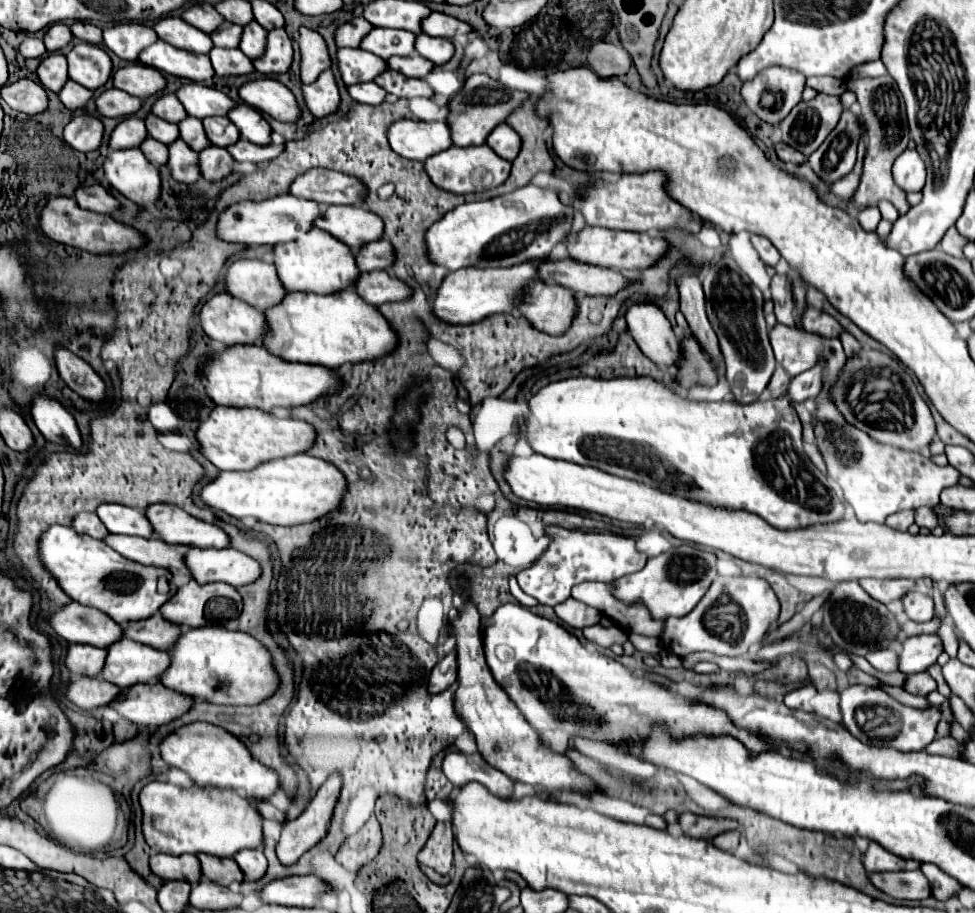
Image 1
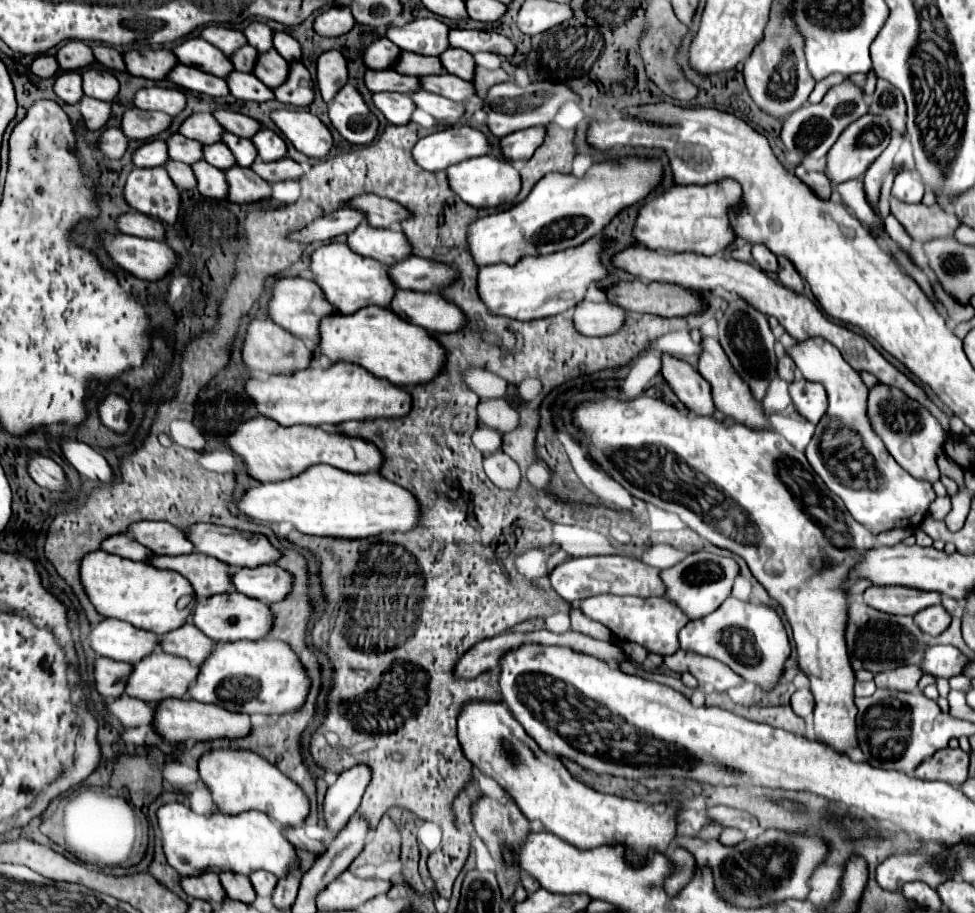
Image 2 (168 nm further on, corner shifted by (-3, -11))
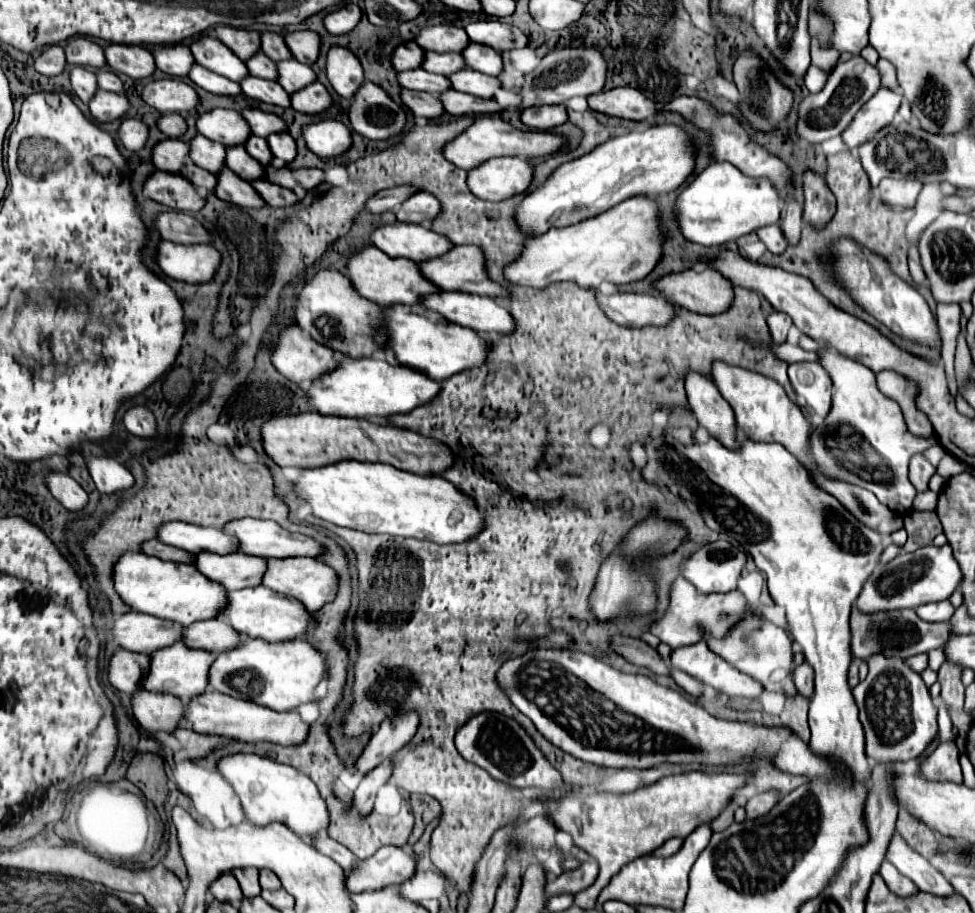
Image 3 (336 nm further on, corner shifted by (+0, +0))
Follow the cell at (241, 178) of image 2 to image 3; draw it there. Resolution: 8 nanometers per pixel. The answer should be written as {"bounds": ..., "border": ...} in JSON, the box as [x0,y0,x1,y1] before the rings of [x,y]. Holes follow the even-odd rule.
{"bounds":[251,178,299,206],"border":[[[257,178],[257,180],[251,180],[251,184],[255,186],[255,190],[259,192],[259,196],[269,204],[269,206],[293,206],[299,202],[299,198],[289,190],[289,188],[283,188],[275,182],[269,182],[267,178]]]}

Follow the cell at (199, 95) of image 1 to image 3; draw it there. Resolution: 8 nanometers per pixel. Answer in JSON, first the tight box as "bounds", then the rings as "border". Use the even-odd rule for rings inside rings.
{"bounds":[241,108,287,138],"border":[[[245,108],[245,110],[241,110],[241,114],[243,114],[243,118],[247,120],[247,124],[249,124],[249,128],[251,128],[251,132],[253,132],[255,136],[267,138],[267,136],[273,134],[273,132],[287,130],[285,122],[283,122],[279,116],[269,114],[269,112],[263,112],[263,110],[259,110],[259,108]]]}

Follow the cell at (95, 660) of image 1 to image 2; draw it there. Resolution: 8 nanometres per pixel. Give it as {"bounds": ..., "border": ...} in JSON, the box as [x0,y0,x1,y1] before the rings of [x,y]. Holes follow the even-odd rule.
{"bounds":[94,657,132,699],"border":[[[98,657],[96,665],[94,665],[98,693],[102,697],[118,699],[120,695],[124,695],[126,681],[128,681],[130,673],[132,673],[132,665],[130,663],[122,663],[122,661]]]}

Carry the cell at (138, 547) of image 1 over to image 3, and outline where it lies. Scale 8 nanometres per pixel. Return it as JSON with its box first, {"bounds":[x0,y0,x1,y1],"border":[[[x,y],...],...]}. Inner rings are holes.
{"bounds":[193,550,267,590],"border":[[[205,550],[195,554],[193,566],[199,568],[213,582],[221,582],[225,590],[239,590],[239,588],[261,584],[261,576],[267,568],[267,560],[243,552],[215,554]]]}

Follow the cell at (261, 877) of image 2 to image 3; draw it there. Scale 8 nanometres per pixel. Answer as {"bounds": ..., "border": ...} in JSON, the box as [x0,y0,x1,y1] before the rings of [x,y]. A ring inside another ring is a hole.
{"bounds":[259,870,281,890],"border":[[[259,870],[259,884],[261,888],[267,888],[267,890],[277,890],[281,886],[277,874],[271,870]]]}

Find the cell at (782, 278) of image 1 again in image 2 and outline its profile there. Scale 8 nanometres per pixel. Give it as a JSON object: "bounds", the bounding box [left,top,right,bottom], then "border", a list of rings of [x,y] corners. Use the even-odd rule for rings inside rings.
{"bounds":[778,257,804,293],"border":[[[778,257],[778,261],[780,261],[778,283],[786,285],[788,289],[796,289],[796,293],[802,293],[804,291],[804,283],[802,283],[802,277],[798,275],[796,267],[786,257]]]}

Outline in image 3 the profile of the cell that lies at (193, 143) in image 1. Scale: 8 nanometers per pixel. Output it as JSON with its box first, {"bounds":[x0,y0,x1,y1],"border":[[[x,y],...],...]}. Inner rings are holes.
{"bounds":[227,146,265,180],"border":[[[227,146],[227,168],[235,170],[235,174],[243,180],[265,176],[263,166],[255,162],[255,158],[251,158],[243,146]]]}

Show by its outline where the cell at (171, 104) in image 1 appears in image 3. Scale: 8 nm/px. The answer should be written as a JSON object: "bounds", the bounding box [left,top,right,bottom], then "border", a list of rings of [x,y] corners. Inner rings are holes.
{"bounds":[197,108,251,146],"border":[[[213,108],[209,112],[203,112],[197,118],[197,132],[223,146],[243,144],[251,134],[241,114],[229,108]]]}

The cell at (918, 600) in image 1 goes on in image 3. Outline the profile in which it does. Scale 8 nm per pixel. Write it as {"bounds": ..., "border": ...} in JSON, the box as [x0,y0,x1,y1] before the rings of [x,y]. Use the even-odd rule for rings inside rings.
{"bounds":[917,600,955,622],"border":[[[949,600],[931,602],[927,606],[917,608],[919,618],[927,618],[927,622],[947,622],[953,612],[955,612],[955,608],[953,608],[953,604]]]}

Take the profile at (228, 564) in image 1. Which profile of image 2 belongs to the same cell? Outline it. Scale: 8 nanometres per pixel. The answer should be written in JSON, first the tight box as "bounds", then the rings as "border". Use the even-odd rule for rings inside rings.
{"bounds":[234,563,294,605],"border":[[[272,563],[272,565],[260,565],[258,569],[234,571],[234,585],[236,585],[236,591],[248,597],[266,601],[270,605],[290,595],[294,577],[286,569]]]}

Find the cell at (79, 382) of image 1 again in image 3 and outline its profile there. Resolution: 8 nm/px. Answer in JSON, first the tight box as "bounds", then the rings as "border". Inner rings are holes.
{"bounds":[123,404,155,436],"border":[[[135,404],[135,406],[125,410],[123,424],[125,424],[127,432],[137,434],[137,436],[151,436],[151,434],[155,434],[155,418],[141,404]]]}

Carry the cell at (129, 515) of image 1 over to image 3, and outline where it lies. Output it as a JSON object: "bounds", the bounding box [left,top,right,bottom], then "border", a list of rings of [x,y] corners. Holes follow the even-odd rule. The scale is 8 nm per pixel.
{"bounds":[157,522,237,554],"border":[[[165,522],[157,530],[157,538],[163,544],[171,544],[175,548],[181,548],[193,554],[203,552],[203,550],[219,552],[219,554],[237,550],[235,538],[227,536],[225,532],[217,528],[203,528],[203,526],[187,524],[187,522]]]}

